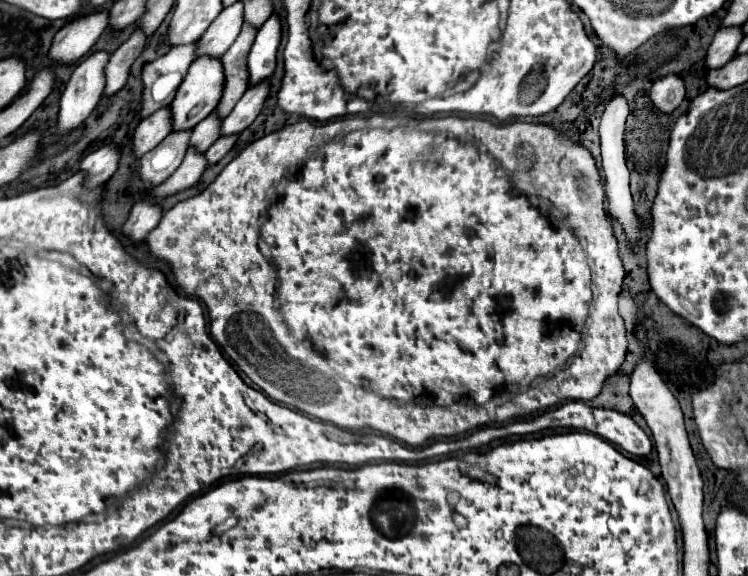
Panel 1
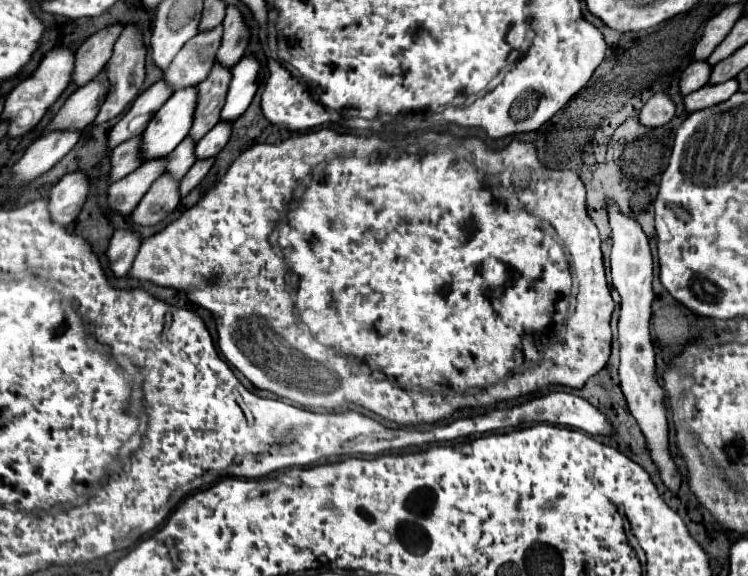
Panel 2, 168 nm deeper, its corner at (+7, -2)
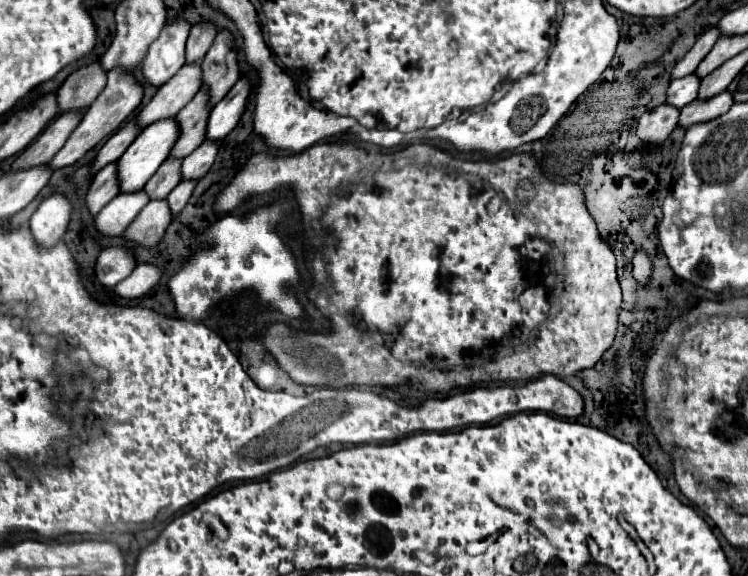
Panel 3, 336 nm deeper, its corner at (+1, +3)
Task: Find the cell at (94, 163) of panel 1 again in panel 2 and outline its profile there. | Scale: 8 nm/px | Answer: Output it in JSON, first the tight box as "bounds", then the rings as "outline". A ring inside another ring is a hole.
{"bounds":[48,172,88,226],"outline":[[[82,172],[66,174],[56,186],[52,186],[48,196],[48,212],[52,222],[60,226],[70,226],[88,196],[88,180]]]}

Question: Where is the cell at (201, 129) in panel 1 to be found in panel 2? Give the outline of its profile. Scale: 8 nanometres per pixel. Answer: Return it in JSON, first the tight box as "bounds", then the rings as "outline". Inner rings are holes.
{"bounds":[164,138,196,180],"outline":[[[184,138],[180,142],[180,146],[176,146],[176,150],[172,154],[168,154],[168,158],[166,158],[166,170],[164,172],[170,174],[174,180],[182,180],[184,174],[196,162],[192,158],[192,150],[194,150],[194,142],[188,142],[188,138]]]}

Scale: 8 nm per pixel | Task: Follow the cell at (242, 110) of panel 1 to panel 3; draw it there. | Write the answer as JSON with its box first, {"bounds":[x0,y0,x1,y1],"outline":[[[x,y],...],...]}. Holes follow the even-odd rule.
{"bounds":[182,141,220,179],"outline":[[[204,141],[182,161],[182,179],[200,179],[212,167],[220,141]]]}

